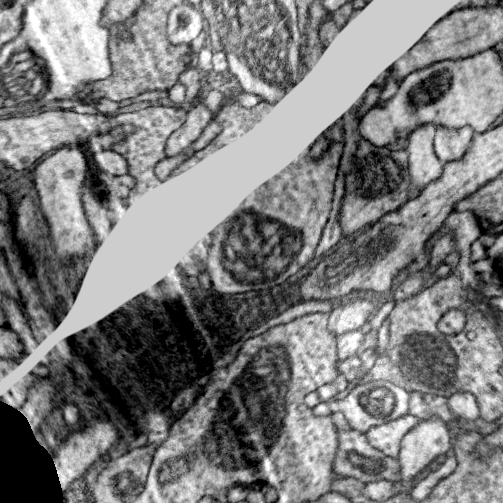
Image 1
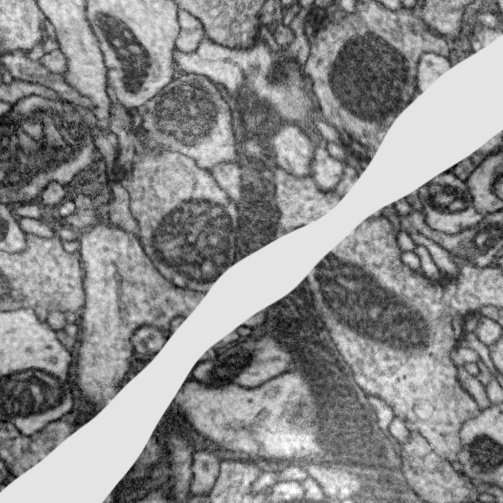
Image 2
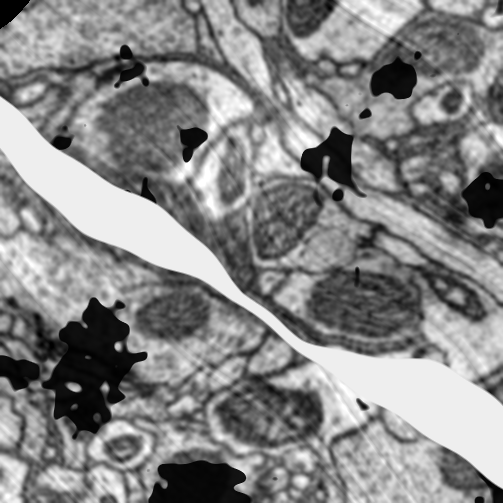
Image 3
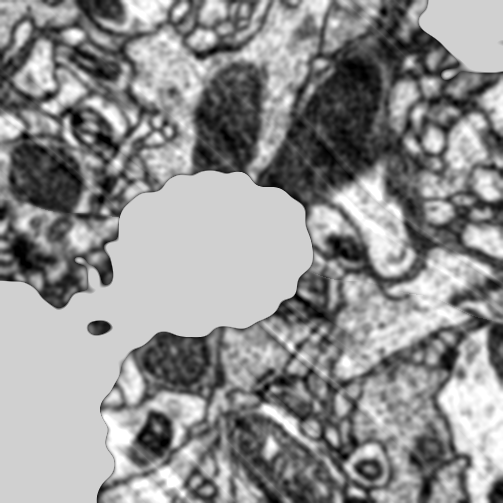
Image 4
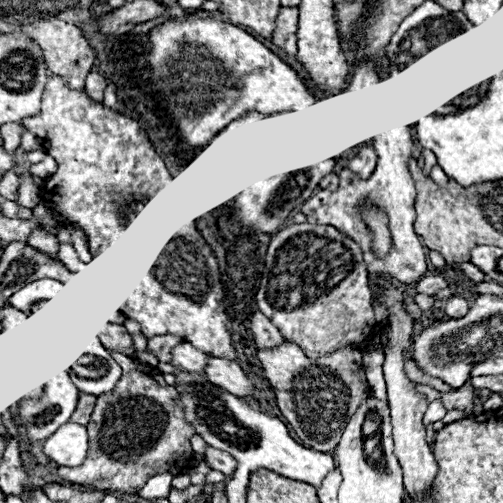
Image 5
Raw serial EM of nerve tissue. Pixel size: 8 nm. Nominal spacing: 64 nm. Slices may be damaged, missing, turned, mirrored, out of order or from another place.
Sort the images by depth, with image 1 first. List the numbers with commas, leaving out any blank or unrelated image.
1, 4, 2, 5, 3

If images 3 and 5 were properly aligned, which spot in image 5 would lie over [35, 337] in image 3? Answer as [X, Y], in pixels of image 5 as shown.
[46, 178]

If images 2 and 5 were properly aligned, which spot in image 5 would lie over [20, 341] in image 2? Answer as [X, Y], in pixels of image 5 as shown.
[470, 146]

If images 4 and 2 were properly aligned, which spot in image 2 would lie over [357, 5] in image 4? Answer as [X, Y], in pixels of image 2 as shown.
[434, 483]

